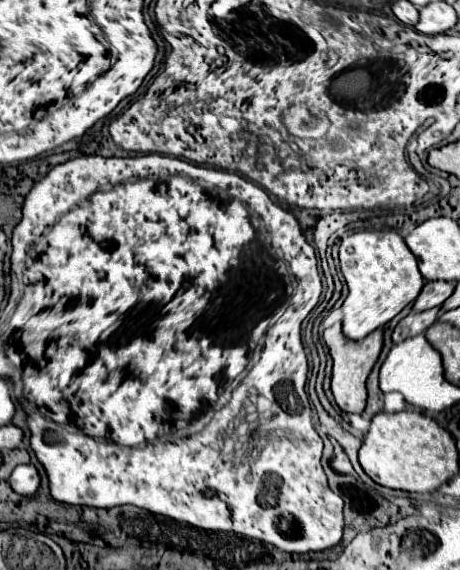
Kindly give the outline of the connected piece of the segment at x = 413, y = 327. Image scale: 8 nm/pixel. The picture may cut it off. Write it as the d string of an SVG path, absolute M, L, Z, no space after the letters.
M430 308L424 312L410 312L406 318L402 318L398 322L398 326L394 328L394 336L392 342L398 344L406 338L412 338L416 334L422 334L426 328L430 328L434 322L438 320L438 308Z

